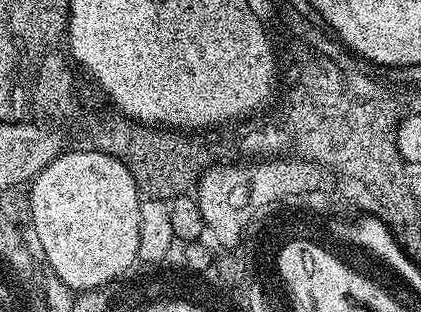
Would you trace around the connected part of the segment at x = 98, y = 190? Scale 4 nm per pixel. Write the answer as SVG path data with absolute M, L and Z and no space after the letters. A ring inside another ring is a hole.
M65 151L60 154L58 159L54 159L50 164L41 171L31 182L32 190L26 193L26 198L31 202L31 215L33 225L31 232L34 234L34 240L40 244L39 252L46 262L47 268L56 273L57 280L61 286L68 286L73 291L98 290L115 282L117 278L125 275L132 264L138 260L138 207L142 200L142 194L136 188L136 180L130 175L130 171L118 159L99 151L83 151L84 153L71 153Z

